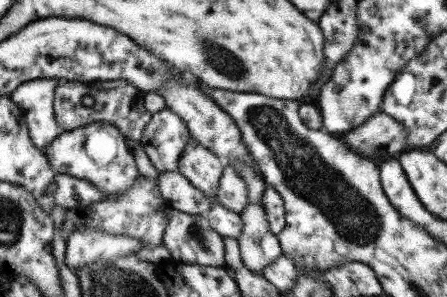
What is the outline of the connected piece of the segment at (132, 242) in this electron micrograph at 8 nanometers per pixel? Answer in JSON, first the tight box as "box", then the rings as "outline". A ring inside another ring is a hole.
{"box":[65,226,142,271],"outline":[[[79,226],[67,238],[65,264],[75,271],[79,266],[87,266],[96,261],[113,262],[142,248],[141,240],[133,236],[107,233],[101,228]]]}

